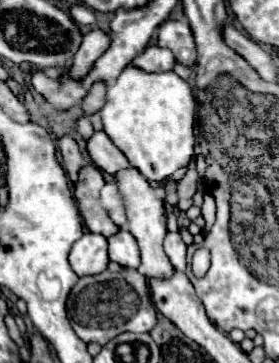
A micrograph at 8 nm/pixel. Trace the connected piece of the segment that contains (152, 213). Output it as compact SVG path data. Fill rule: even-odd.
M134 167L120 169L114 177L116 177L118 191L120 191L124 205L126 205L126 215L128 215L126 229L136 237L140 253L142 253L142 263L140 263L138 271L146 277L170 277L174 267L170 265L170 259L166 257L166 253L162 249L162 241L166 237L164 203L158 201L158 197L154 195L154 189L150 187L150 183L142 177L142 173L138 169L134 169Z

